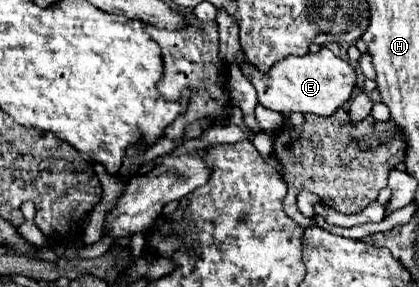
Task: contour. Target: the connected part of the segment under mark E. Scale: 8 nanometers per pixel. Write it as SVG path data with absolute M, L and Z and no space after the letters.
M322 47L318 53L308 53L302 57L290 55L274 63L268 71L258 71L250 61L240 65L242 73L258 91L258 101L278 113L314 113L314 115L332 115L338 107L350 99L352 89L356 87L356 73L350 63L336 57L328 47Z

